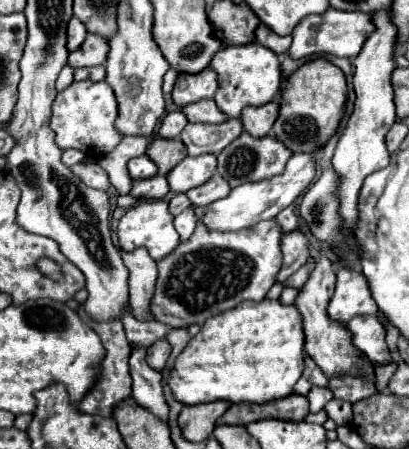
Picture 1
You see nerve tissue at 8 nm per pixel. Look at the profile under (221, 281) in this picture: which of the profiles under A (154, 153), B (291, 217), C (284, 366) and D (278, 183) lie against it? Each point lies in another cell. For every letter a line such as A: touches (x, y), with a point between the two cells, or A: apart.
A: apart
B: touches (278, 225)
C: touches (232, 308)
D: touches (230, 231)

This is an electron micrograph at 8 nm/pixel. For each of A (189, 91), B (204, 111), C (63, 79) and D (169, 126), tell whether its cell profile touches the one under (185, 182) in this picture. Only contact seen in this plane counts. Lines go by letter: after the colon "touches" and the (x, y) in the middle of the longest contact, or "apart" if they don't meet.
A: apart
B: apart
C: apart
D: apart

